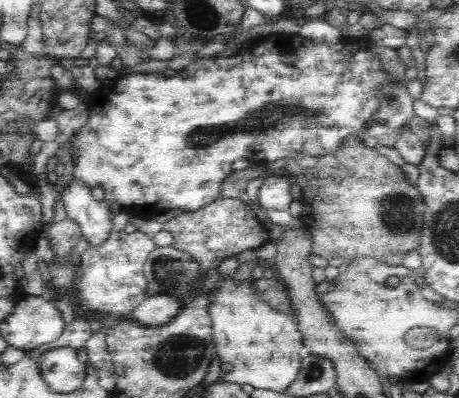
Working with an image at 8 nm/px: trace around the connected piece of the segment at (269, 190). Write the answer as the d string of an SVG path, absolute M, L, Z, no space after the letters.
M277 172L267 178L257 194L259 208L268 214L269 210L286 210L291 206L293 197L289 193L291 186L291 175L286 172Z

